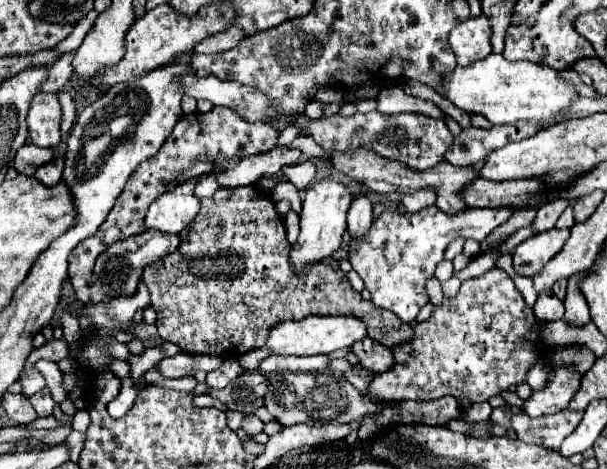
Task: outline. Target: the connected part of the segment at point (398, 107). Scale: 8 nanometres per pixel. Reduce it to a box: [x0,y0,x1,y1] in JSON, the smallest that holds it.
[376,86,444,118]

